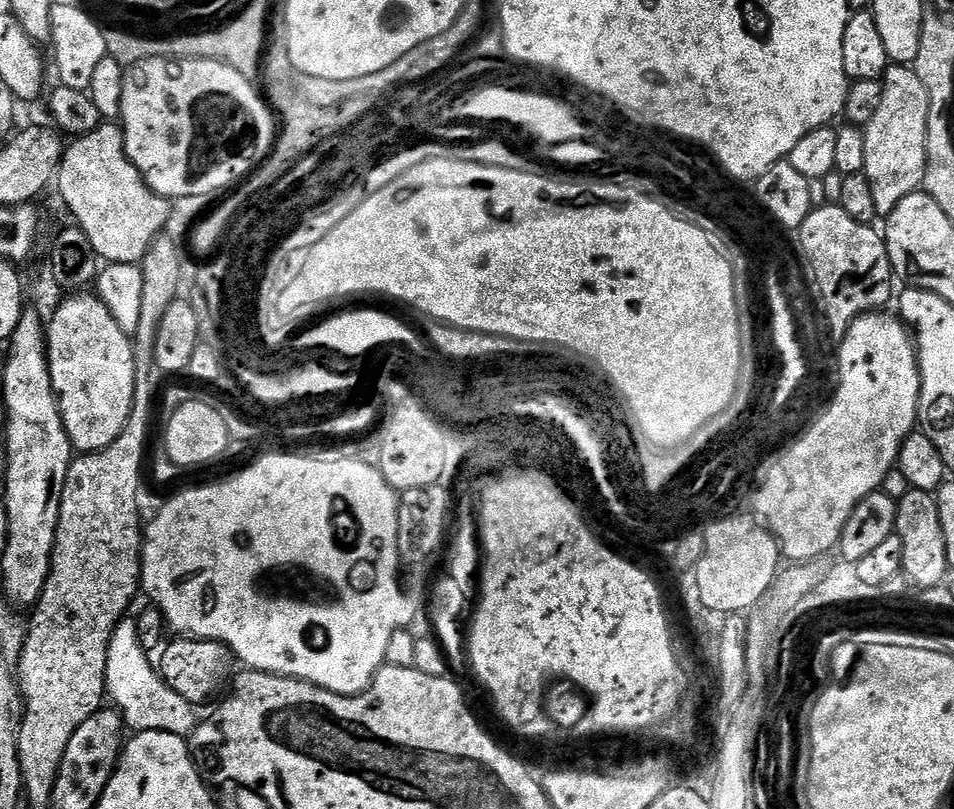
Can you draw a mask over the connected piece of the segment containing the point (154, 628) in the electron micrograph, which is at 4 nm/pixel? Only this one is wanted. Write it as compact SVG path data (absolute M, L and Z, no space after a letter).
M148 606L138 620L138 638L144 647L151 650L146 659L176 694L181 694L182 698L186 698L193 706L200 706L225 679L225 682L229 679L234 670L232 664L235 665L235 656L224 643L198 640L196 637L178 636L170 644L162 644L157 648L160 642L158 626L160 627L161 622L160 610L152 606Z

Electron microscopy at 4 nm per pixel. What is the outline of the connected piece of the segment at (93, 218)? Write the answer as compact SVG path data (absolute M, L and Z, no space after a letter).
M104 122L90 134L77 136L65 147L60 166L54 177L55 187L60 187L60 196L73 216L75 227L86 236L95 255L109 264L140 262L154 239L165 231L170 201L160 196L144 180L144 176L132 164L124 152L124 134L115 123Z

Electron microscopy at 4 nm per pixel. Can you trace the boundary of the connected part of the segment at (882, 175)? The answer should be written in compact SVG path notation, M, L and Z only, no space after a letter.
M892 66L884 73L882 81L882 102L878 102L878 110L874 110L874 118L863 125L864 145L866 146L866 162L863 174L870 182L870 191L874 194L874 206L877 217L887 218L902 202L902 198L917 191L924 183L926 174L926 138L928 137L928 91L922 86L922 78L908 66Z

